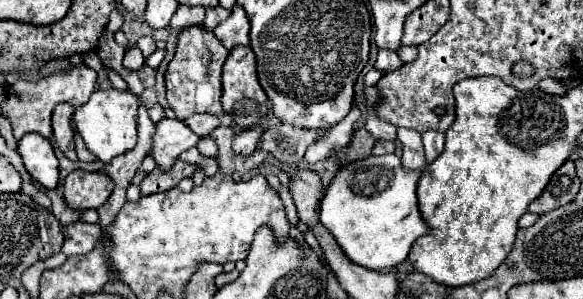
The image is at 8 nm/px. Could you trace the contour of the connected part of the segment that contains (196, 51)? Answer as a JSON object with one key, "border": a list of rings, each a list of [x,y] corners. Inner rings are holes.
{"border":[[[202,25],[188,27],[178,35],[176,55],[170,61],[168,71],[166,71],[166,99],[168,99],[172,111],[176,113],[178,119],[186,119],[194,113],[210,113],[210,115],[216,115],[216,117],[224,115],[224,109],[222,109],[222,103],[220,103],[220,97],[222,97],[220,77],[222,77],[222,65],[224,65],[226,57],[228,57],[228,51],[224,51],[224,45],[216,39],[216,35],[212,31],[206,31]]]}

